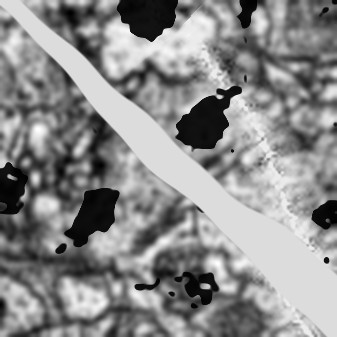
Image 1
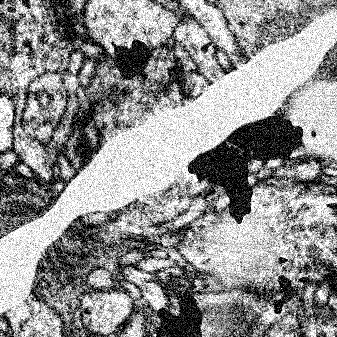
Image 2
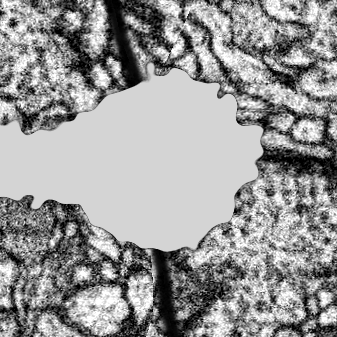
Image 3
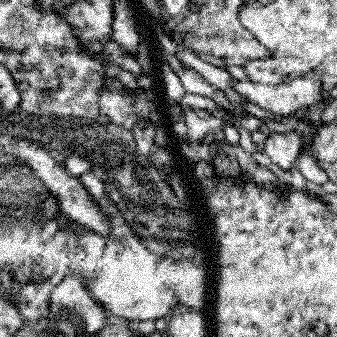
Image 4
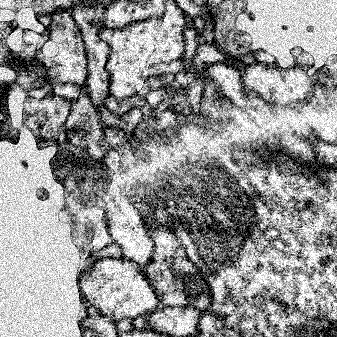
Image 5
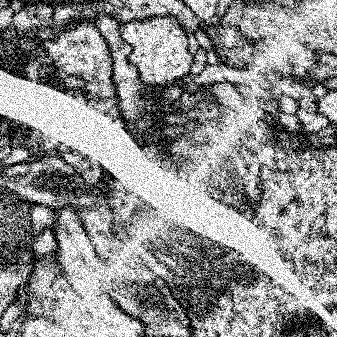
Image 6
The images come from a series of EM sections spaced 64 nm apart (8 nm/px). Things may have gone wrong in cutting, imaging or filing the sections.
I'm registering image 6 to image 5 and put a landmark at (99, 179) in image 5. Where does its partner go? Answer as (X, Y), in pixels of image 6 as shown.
(92, 193)

